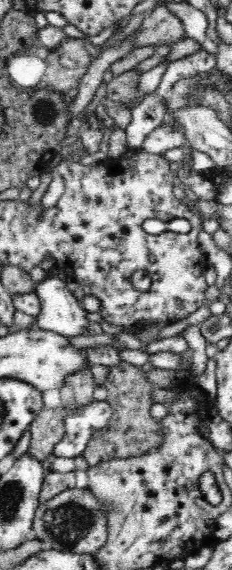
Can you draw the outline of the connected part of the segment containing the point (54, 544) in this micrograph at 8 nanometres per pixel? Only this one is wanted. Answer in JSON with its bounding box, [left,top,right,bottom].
[32,488,109,554]

